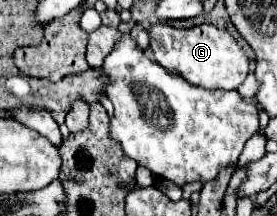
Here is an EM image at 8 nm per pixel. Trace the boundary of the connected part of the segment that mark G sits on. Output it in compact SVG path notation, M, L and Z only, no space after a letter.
M156 23L150 27L150 47L156 61L164 69L178 71L182 79L190 85L202 89L236 89L248 75L248 57L238 47L228 31L214 25L198 25L192 29L176 29L166 23Z

